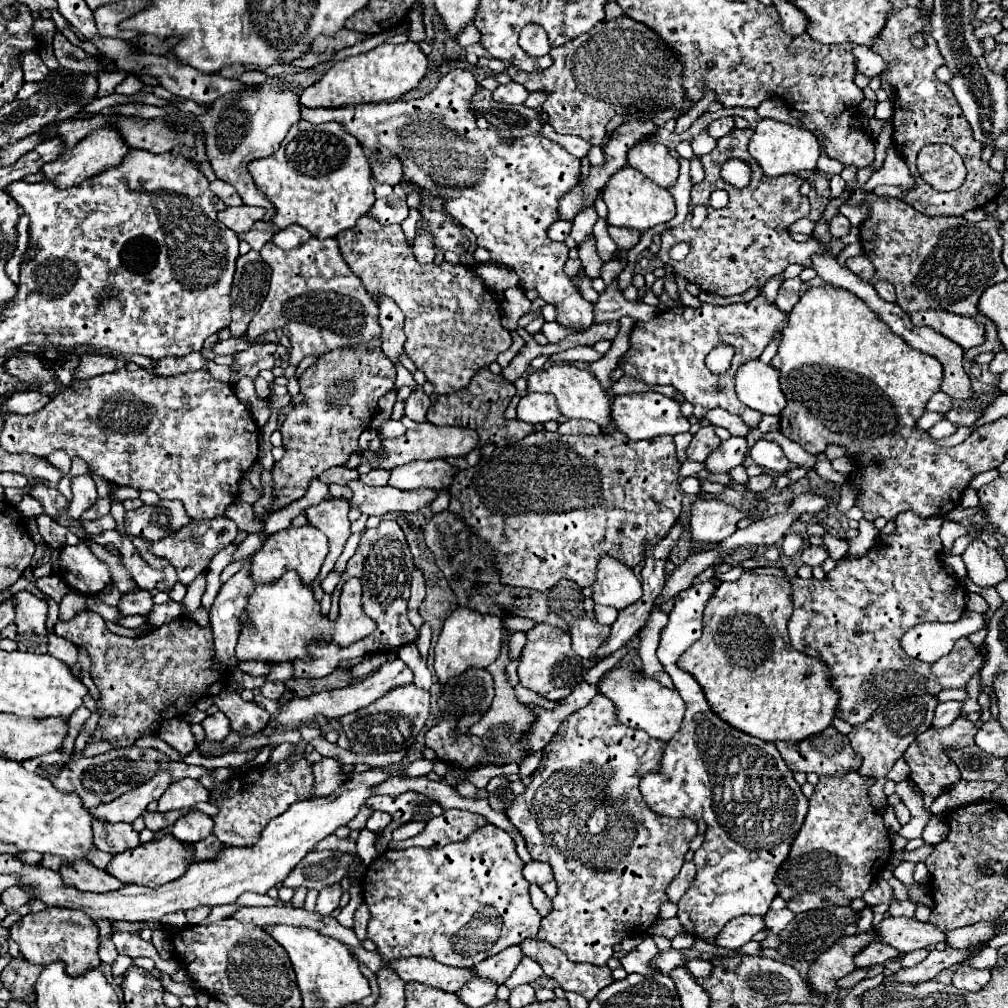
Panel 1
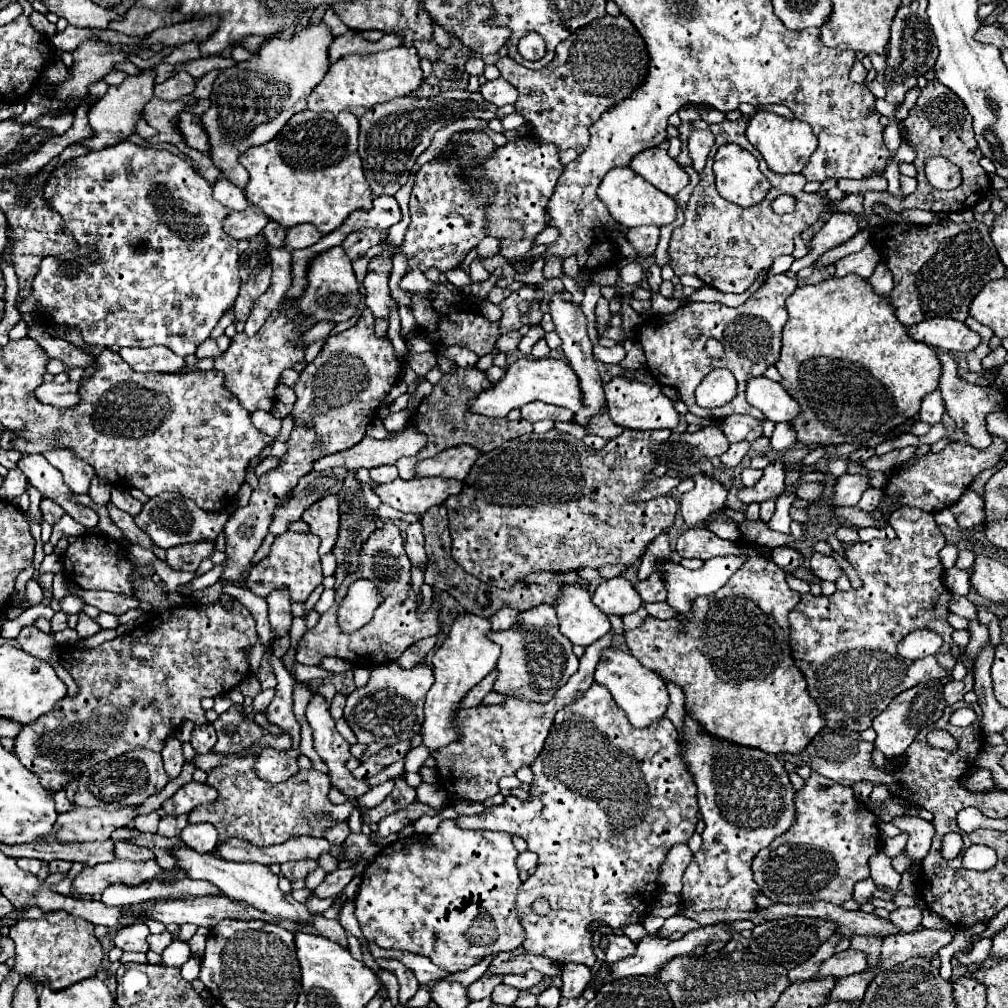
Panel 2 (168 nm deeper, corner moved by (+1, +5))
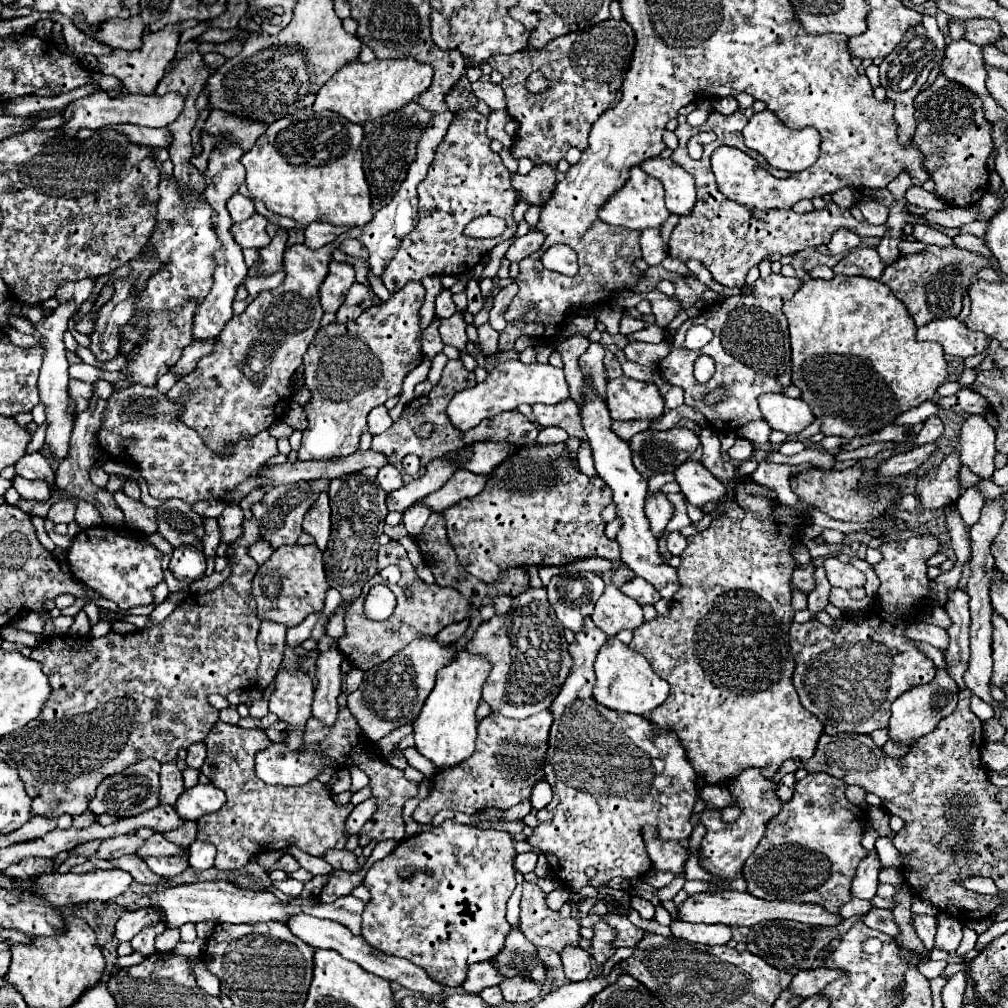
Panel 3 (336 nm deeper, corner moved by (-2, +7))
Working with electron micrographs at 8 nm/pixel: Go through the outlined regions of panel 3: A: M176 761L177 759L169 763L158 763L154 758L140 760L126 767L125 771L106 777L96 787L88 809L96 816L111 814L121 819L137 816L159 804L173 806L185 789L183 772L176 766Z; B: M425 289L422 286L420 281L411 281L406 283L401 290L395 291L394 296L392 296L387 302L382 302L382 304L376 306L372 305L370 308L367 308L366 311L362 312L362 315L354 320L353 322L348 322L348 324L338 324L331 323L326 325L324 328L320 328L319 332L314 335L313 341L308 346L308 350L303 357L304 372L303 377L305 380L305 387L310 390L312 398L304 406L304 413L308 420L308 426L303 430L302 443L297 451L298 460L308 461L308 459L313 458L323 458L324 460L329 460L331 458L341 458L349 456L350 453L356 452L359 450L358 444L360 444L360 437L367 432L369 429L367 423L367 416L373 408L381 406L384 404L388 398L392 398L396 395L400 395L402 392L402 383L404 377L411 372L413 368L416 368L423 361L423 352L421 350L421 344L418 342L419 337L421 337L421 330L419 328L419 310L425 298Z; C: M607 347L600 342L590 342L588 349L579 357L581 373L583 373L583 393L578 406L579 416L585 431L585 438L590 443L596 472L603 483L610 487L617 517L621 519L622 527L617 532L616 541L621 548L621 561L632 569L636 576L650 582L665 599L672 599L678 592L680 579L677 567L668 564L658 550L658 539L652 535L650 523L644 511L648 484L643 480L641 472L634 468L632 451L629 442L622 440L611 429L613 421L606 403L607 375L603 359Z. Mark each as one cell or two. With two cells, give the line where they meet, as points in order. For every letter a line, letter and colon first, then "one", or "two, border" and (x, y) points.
A: two, border (161, 763), (158, 773), (158, 798), (161, 803)
B: one
C: two, border (584, 376), (586, 374), (591, 379), (592, 386), (604, 397)

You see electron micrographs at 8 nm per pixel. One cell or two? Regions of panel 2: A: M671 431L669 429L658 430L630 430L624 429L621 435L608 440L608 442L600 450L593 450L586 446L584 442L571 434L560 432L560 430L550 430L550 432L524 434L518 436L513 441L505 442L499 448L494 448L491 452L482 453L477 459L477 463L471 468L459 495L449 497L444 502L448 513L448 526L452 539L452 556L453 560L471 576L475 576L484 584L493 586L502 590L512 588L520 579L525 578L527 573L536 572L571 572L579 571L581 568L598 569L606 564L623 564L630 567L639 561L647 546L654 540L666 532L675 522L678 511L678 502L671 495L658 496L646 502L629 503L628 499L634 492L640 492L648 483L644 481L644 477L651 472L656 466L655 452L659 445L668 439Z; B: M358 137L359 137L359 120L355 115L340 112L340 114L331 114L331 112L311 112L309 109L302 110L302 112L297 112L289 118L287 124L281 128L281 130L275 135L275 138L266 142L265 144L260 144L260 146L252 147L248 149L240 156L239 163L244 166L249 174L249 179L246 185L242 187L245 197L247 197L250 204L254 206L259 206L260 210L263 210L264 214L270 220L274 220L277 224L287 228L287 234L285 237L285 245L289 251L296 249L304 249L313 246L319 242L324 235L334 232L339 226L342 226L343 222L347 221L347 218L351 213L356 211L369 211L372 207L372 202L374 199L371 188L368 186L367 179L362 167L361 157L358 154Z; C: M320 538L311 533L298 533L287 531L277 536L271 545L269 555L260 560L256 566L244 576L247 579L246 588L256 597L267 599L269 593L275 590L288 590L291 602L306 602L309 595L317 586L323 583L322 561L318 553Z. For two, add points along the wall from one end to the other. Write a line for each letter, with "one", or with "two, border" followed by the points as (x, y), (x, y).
A: one
B: two, border (287, 229), (298, 223), (308, 222), (324, 234)
C: one

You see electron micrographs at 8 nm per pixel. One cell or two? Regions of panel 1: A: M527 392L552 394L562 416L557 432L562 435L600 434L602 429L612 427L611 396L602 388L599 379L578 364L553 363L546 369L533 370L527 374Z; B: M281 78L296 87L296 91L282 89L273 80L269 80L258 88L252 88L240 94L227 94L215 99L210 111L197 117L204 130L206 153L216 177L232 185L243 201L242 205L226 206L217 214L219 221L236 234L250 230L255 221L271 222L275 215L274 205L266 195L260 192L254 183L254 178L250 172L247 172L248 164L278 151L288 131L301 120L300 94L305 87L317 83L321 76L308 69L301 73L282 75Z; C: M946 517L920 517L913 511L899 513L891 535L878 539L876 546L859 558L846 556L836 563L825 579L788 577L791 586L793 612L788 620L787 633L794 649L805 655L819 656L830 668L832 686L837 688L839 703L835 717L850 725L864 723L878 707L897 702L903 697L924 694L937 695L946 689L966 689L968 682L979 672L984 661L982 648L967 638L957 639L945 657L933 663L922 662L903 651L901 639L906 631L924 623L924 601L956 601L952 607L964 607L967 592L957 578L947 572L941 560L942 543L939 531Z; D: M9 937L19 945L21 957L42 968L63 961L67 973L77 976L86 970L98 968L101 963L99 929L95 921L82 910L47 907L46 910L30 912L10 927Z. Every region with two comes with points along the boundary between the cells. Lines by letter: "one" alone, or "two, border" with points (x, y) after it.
A: two, border (562, 419), (572, 417), (585, 418), (592, 420), (602, 428)
B: two, border (243, 204), (259, 205), (264, 210), (263, 219)
C: one
D: one

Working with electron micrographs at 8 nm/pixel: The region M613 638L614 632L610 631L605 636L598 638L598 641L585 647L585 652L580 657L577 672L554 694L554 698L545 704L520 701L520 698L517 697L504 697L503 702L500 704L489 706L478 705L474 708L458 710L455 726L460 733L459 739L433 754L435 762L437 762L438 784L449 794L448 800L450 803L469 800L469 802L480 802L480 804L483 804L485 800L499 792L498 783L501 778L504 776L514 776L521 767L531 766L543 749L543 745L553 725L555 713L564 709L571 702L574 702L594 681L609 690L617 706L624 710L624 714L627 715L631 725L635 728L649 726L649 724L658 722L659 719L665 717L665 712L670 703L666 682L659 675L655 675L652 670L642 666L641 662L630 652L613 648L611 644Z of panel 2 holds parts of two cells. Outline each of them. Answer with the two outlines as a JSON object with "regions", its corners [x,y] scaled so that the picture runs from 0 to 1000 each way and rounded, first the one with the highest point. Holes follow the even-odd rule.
{"regions":[[[[605,626],[580,642],[572,667],[550,688],[550,692],[541,698],[516,695],[513,691],[500,691],[496,698],[474,699],[454,704],[451,720],[456,727],[455,733],[430,748],[434,756],[435,778],[445,788],[446,797],[465,794],[479,798],[495,786],[494,777],[497,772],[510,770],[517,761],[529,758],[539,743],[551,707],[569,696],[586,681],[592,658],[595,657],[598,645],[607,642],[608,633],[609,627]]],[[[608,642],[598,645],[589,667],[589,676],[604,685],[612,700],[619,704],[619,708],[630,722],[644,720],[660,711],[665,697],[661,677],[654,670],[650,670],[647,665],[637,661],[636,657],[625,647]]]]}

